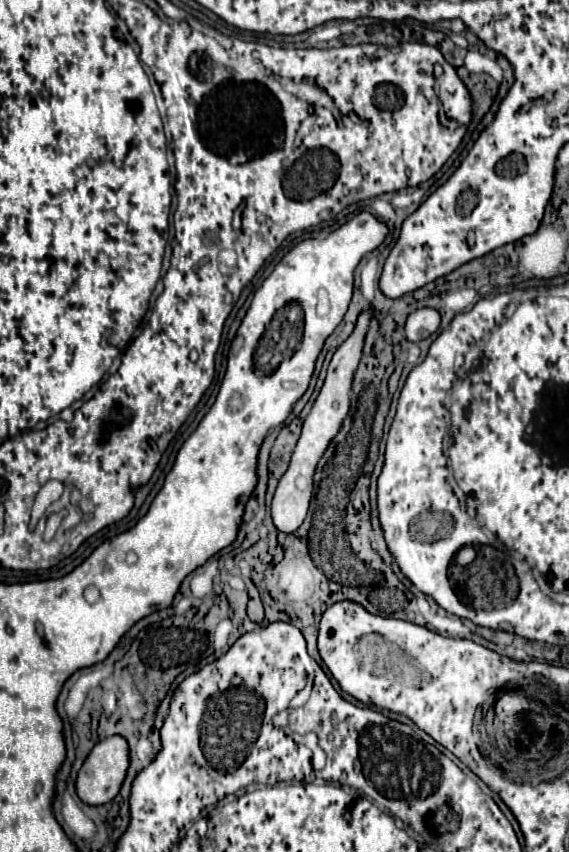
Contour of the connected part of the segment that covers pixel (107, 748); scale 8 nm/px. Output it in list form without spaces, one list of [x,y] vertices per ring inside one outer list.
[[[111,736],[111,738],[97,742],[91,748],[91,752],[87,754],[87,758],[77,774],[77,782],[75,782],[77,796],[89,806],[99,806],[99,804],[111,802],[117,796],[117,792],[125,780],[127,768],[129,768],[129,748],[127,748],[125,738]]]

